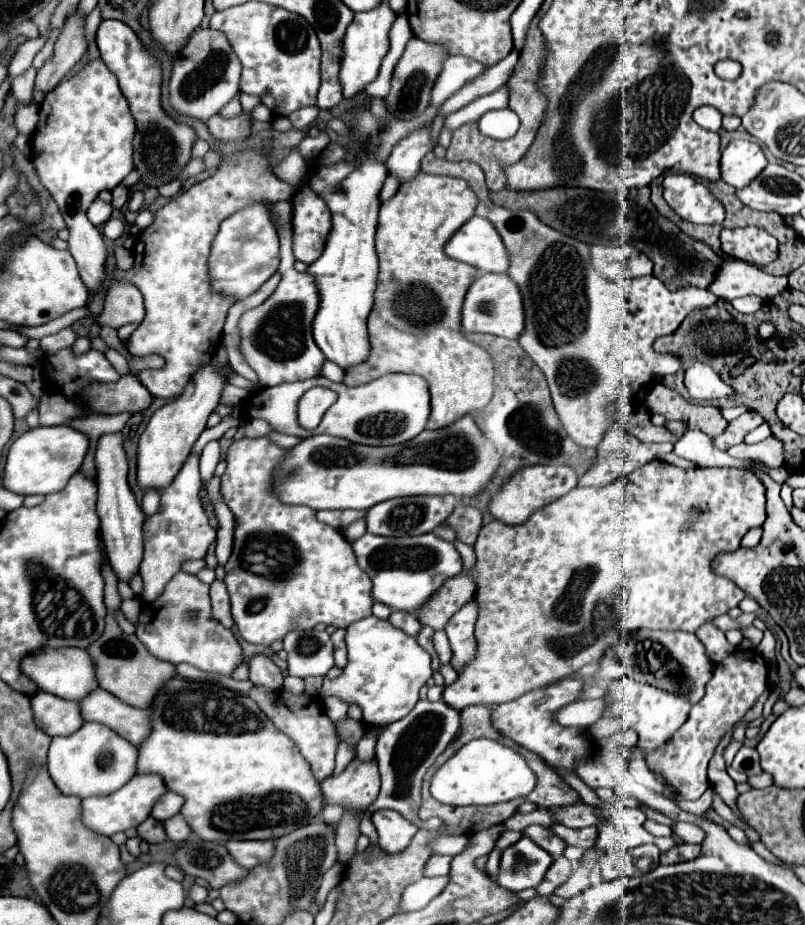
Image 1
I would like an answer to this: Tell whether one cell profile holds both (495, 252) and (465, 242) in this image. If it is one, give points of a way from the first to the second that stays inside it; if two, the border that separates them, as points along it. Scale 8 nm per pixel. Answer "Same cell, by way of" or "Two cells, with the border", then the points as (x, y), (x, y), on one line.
Same cell, by way of (483, 241)

